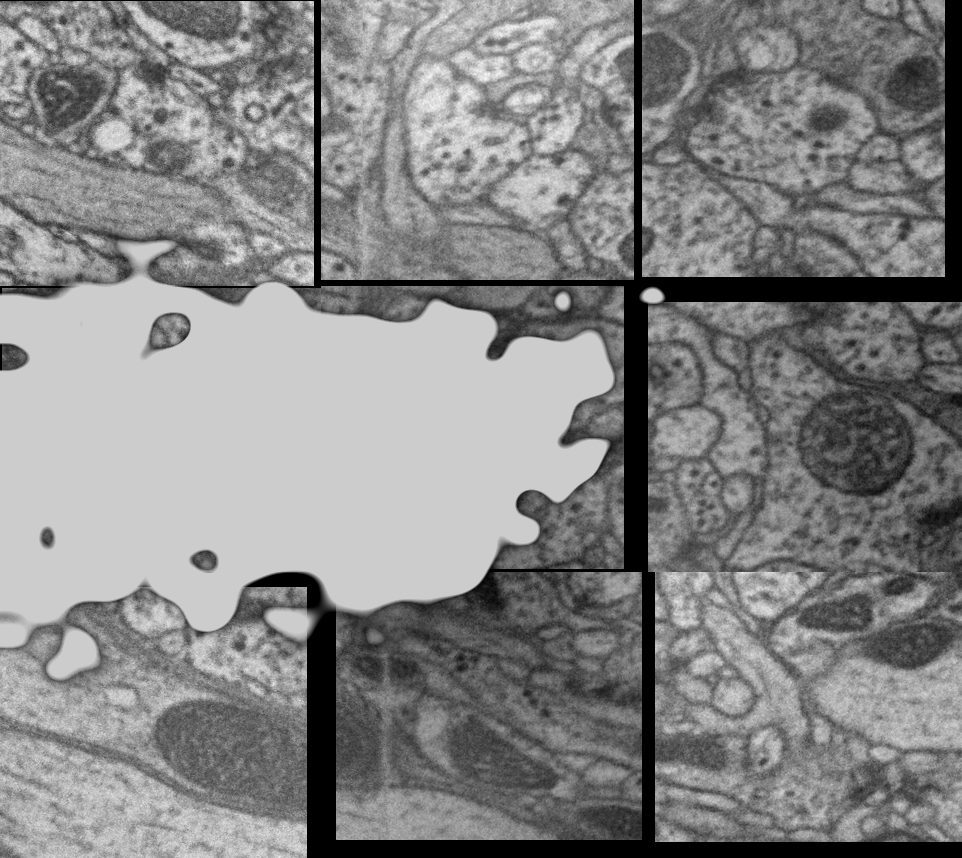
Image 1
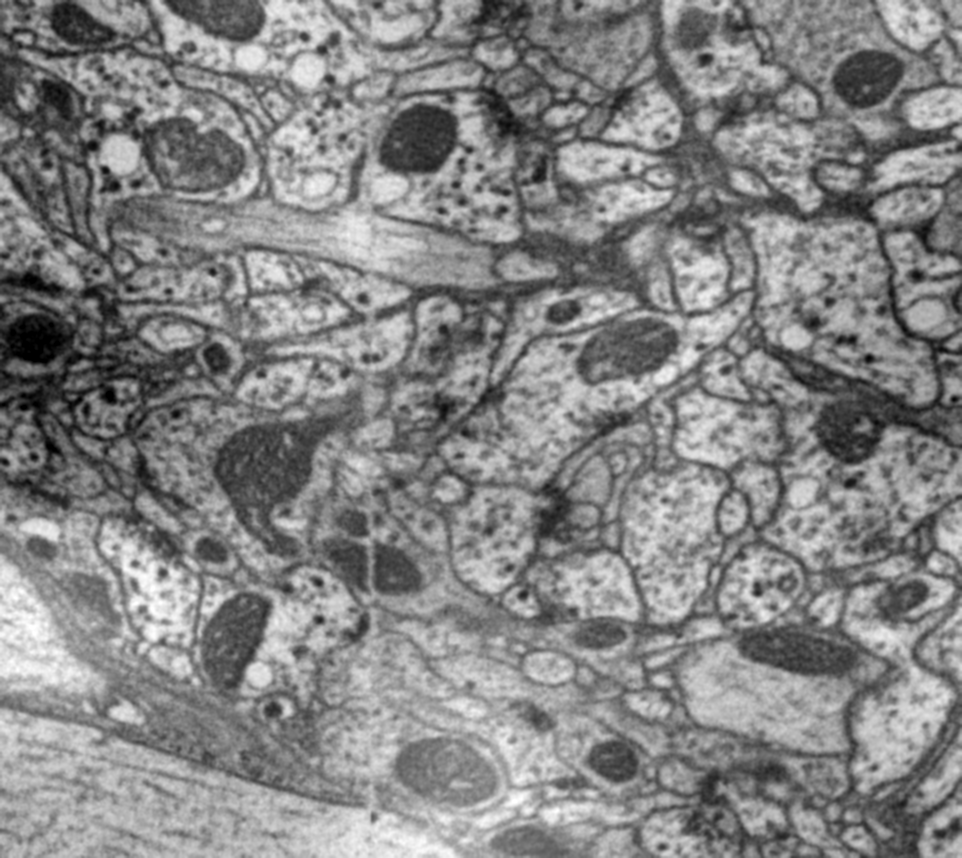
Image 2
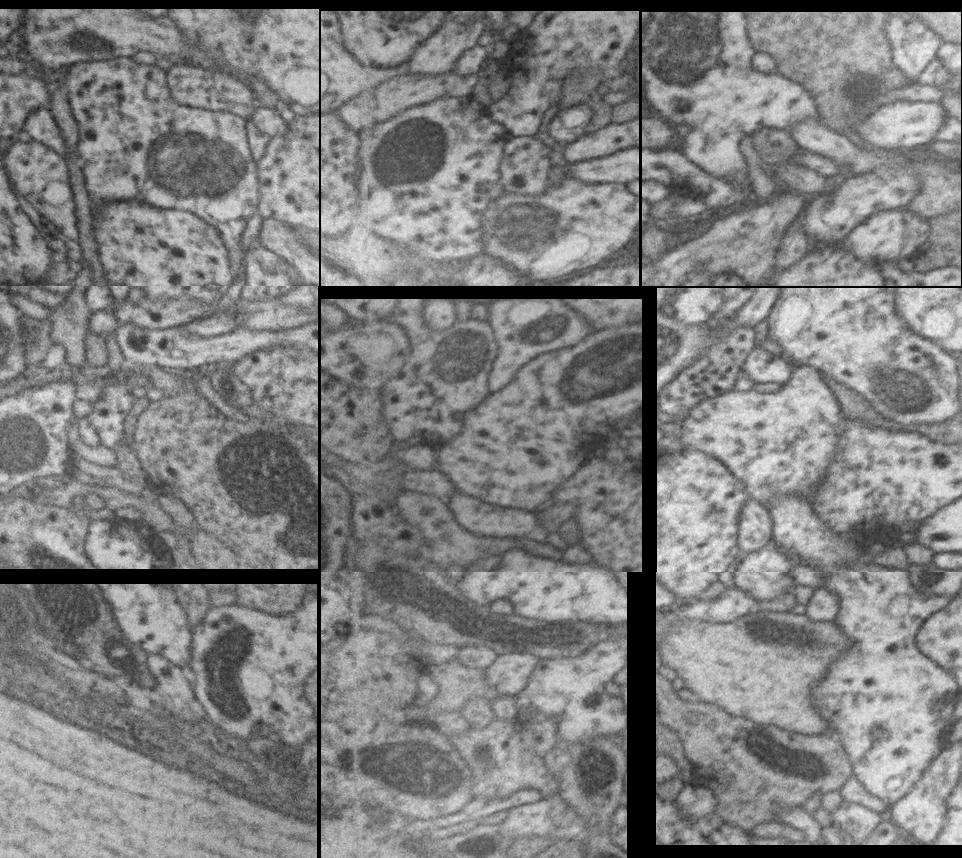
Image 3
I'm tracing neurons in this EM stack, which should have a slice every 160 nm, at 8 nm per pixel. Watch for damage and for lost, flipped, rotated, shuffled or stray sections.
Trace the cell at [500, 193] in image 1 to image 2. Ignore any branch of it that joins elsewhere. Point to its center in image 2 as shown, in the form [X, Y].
[581, 163]

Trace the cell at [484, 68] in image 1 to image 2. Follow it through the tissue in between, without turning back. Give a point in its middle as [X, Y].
[451, 75]

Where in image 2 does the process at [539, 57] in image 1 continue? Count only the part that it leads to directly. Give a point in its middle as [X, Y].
[500, 54]

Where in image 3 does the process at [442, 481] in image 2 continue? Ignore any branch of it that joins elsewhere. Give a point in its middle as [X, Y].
[481, 518]

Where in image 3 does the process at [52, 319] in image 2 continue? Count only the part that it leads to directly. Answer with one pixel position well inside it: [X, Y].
[37, 340]

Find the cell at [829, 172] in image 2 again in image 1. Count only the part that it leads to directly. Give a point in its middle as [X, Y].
[892, 178]

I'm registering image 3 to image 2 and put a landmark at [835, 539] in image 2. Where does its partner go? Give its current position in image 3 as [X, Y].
[850, 540]

